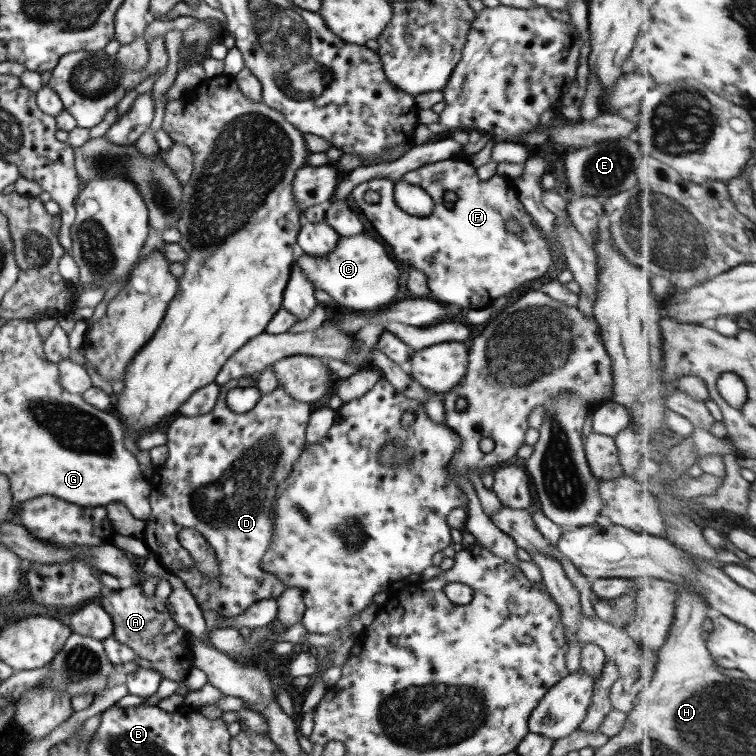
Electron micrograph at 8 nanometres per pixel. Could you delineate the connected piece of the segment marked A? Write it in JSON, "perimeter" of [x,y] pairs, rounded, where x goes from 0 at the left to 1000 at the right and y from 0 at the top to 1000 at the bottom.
{"perimeter":[[[175,770],[168,774],[168,780],[132,787],[128,795],[148,816],[149,843],[156,849],[177,860],[183,870],[196,873],[201,878],[201,886],[212,890],[214,897],[237,905],[245,901],[251,886],[257,884],[257,868],[251,864],[249,833],[243,833],[228,820],[217,792],[206,788],[204,792],[190,790],[187,772]]]}

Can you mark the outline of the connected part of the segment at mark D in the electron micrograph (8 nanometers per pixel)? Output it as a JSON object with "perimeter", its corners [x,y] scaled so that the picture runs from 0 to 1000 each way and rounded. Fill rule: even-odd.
{"perimeter":[[[333,499],[310,500],[303,503],[299,508],[292,509],[291,519],[287,526],[287,533],[283,540],[272,548],[265,550],[246,550],[235,549],[231,556],[225,561],[221,569],[222,586],[222,607],[214,614],[214,616],[204,616],[201,628],[196,632],[197,642],[200,643],[200,657],[197,659],[200,667],[200,681],[187,693],[189,694],[189,709],[188,714],[197,724],[197,730],[204,733],[209,738],[213,749],[225,759],[234,759],[239,763],[250,778],[250,783],[257,787],[258,795],[263,798],[266,807],[284,807],[288,812],[296,816],[313,816],[316,812],[324,810],[331,800],[336,796],[351,795],[352,792],[366,792],[373,783],[377,782],[377,772],[369,767],[369,765],[358,757],[351,755],[347,751],[348,735],[352,733],[357,716],[361,708],[362,689],[360,681],[362,680],[362,661],[366,660],[366,643],[376,639],[382,632],[389,614],[399,602],[399,595],[406,589],[403,583],[403,569],[409,560],[410,549],[414,546],[413,540],[409,534],[397,532],[390,526],[386,526],[372,511],[368,509],[357,521],[345,521],[344,529],[336,536],[333,542],[328,545],[313,546],[304,542],[300,537],[296,537],[296,521],[308,513],[328,513],[339,512],[340,507],[336,505]],[[242,698],[258,698],[262,704],[271,709],[271,713],[284,725],[284,734],[288,745],[290,765],[275,766],[271,765],[270,759],[266,758],[265,753],[261,753],[255,738],[251,733],[246,733],[245,725],[238,720],[235,714],[235,705]]]}

